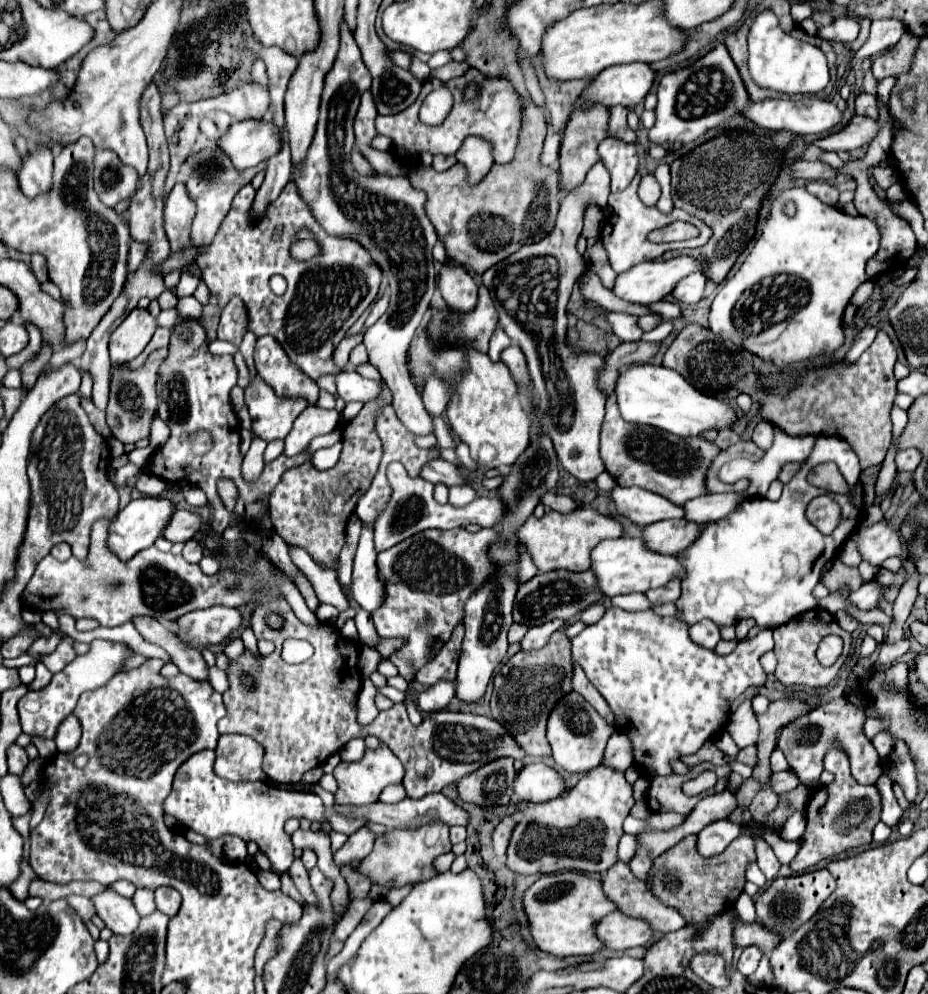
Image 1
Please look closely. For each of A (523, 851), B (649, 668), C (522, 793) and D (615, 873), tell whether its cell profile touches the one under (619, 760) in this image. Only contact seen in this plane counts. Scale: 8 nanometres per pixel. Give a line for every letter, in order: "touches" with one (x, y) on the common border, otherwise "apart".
A: touches (612, 769)
B: touches (628, 744)
C: apart
D: apart

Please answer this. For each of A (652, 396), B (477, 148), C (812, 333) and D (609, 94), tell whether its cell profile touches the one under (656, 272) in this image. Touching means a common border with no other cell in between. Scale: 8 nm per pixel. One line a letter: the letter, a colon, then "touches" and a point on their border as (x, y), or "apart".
A: apart
B: apart
C: apart
D: apart

